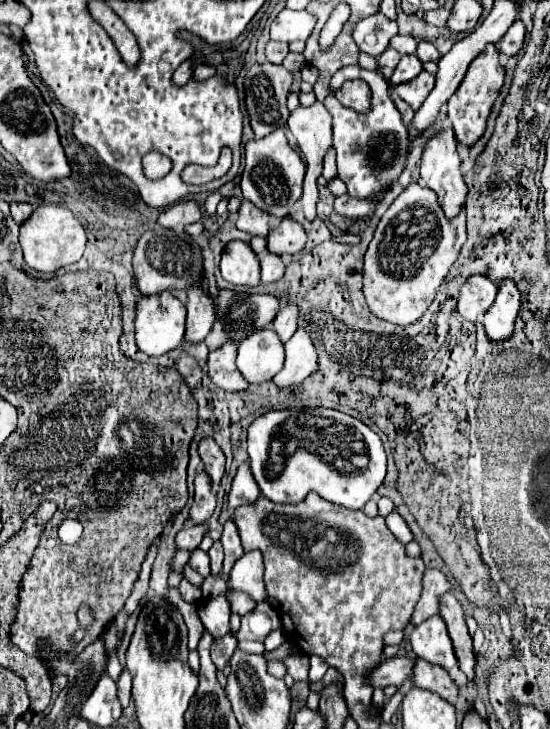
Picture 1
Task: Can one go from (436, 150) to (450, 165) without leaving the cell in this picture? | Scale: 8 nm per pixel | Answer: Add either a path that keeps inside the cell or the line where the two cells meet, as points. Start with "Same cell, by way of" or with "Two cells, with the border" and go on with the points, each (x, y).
Same cell, by way of (442, 158)

